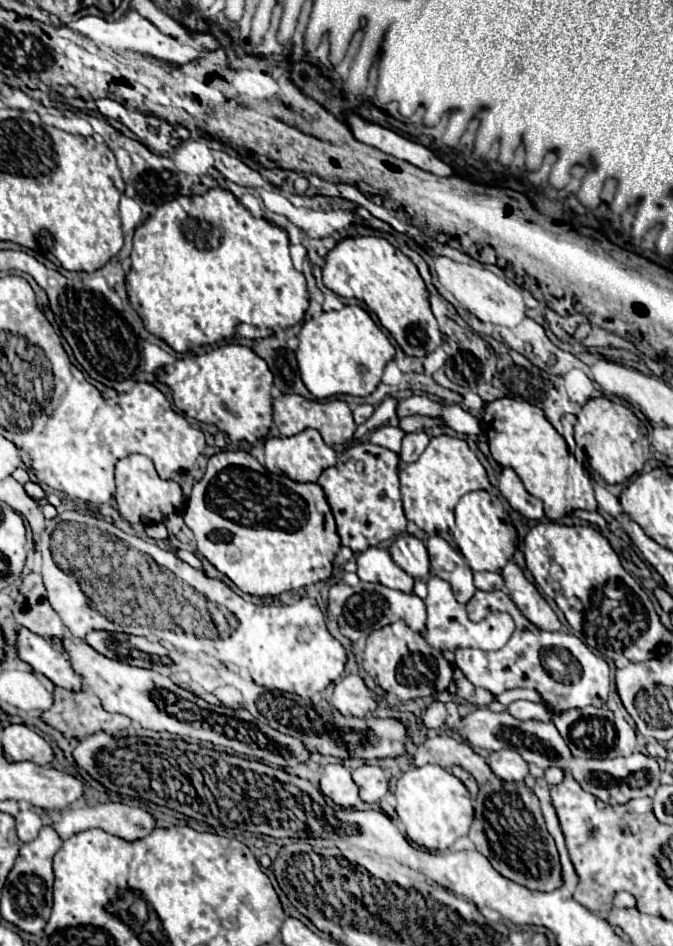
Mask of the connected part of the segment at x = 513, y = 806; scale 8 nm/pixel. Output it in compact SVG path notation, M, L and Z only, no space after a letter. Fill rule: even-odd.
M436 734L428 736L428 740L422 746L418 746L414 764L416 766L438 764L442 768L458 764L476 778L480 792L474 800L476 816L470 826L468 838L474 842L476 850L484 854L502 876L520 886L540 892L552 892L562 886L562 866L558 850L554 846L554 838L546 830L546 822L536 794L524 782L500 780L490 770L490 764L486 762L484 756L476 754L468 744L452 736L436 736Z

